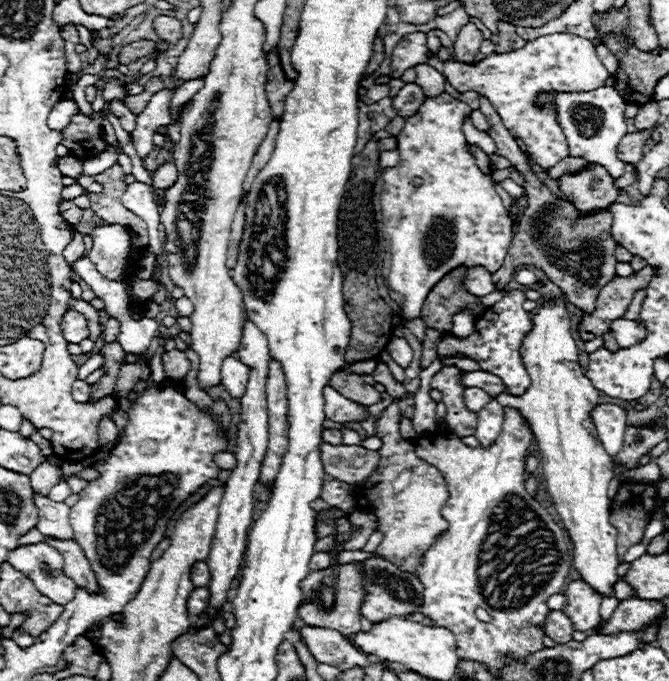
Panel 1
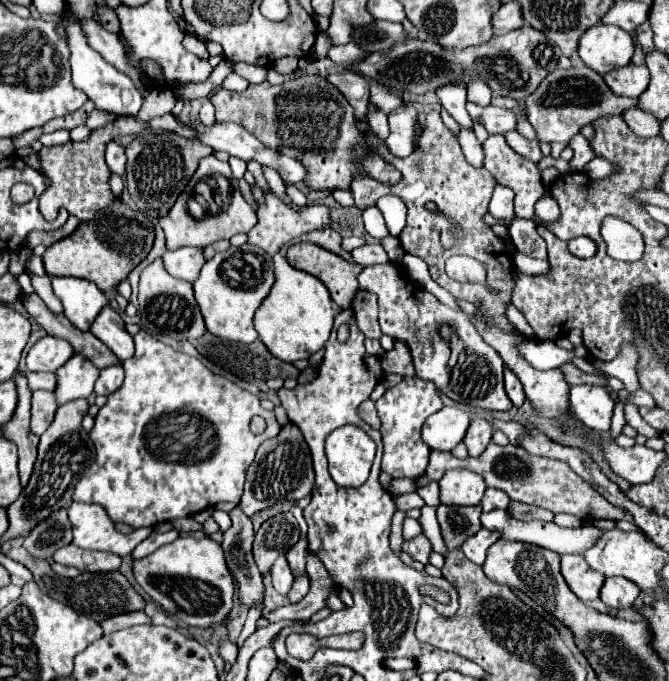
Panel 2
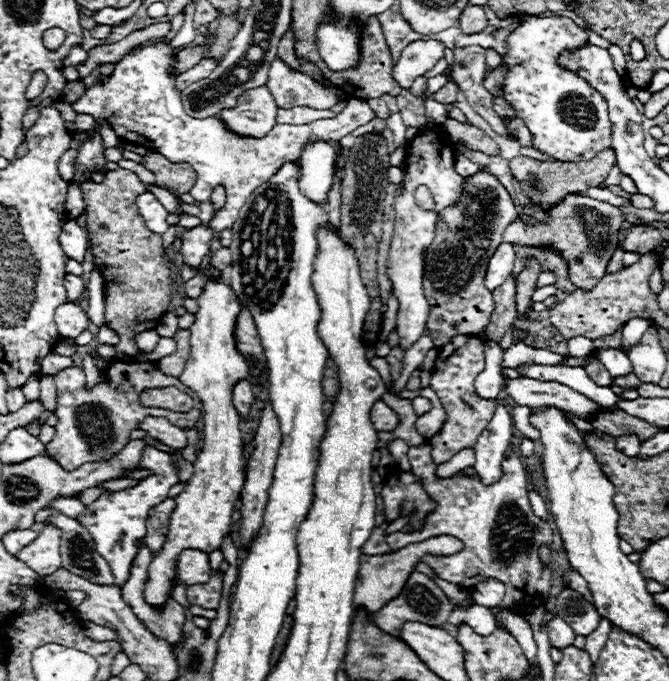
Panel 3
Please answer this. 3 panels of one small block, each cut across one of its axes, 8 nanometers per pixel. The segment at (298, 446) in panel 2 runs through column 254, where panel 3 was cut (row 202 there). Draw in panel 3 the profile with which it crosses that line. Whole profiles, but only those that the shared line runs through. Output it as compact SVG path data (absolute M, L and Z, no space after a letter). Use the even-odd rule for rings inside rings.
M476 172L464 178L464 192L456 206L440 212L436 236L426 250L424 296L430 304L428 332L434 346L442 348L456 334L480 334L494 312L492 292L484 286L488 262L504 242L504 230L516 218L516 208L506 188L490 172Z

